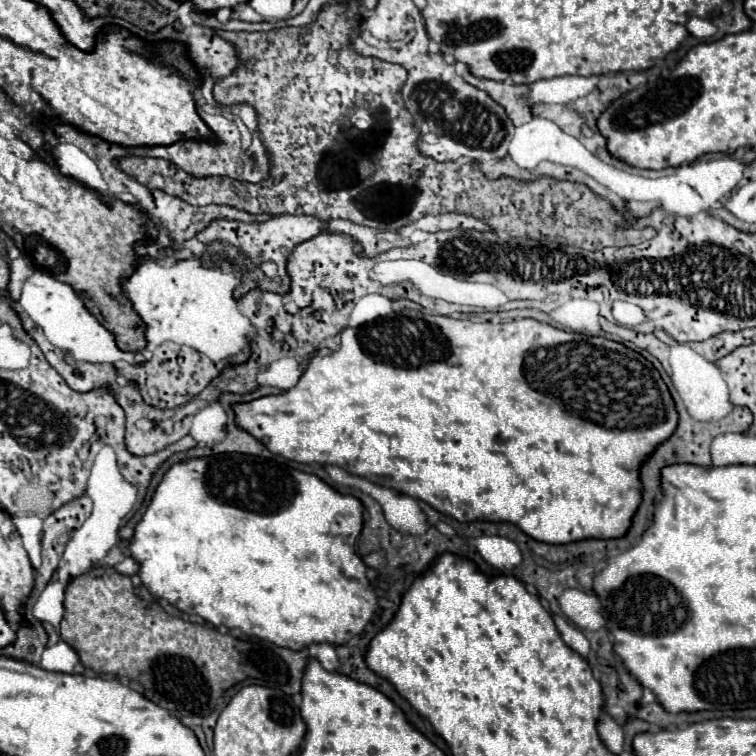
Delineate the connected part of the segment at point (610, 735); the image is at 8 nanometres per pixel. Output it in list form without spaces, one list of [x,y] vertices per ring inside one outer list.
[[[604,713],[600,717],[600,723],[598,723],[598,733],[602,737],[602,741],[606,743],[606,747],[612,751],[612,753],[620,753],[622,751],[622,727],[608,715]]]

